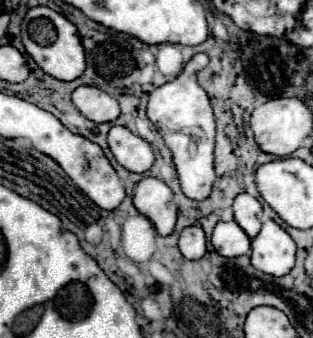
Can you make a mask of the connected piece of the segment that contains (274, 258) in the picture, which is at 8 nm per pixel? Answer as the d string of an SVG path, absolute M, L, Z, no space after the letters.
M265 220L257 238L251 240L251 266L271 276L285 276L295 266L295 242L273 220Z

